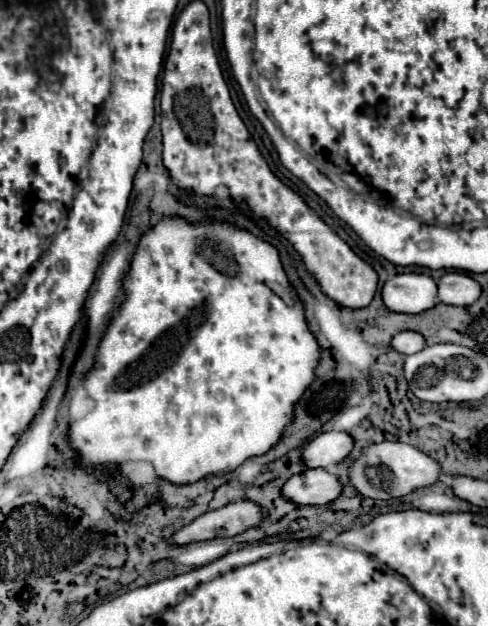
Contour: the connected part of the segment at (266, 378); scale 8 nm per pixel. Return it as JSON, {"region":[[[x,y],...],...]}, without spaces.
{"region":[[[164,218],[154,228],[150,228],[136,248],[132,258],[132,266],[128,276],[124,278],[124,292],[126,300],[122,302],[118,314],[112,318],[96,356],[96,366],[84,380],[88,394],[94,398],[96,408],[84,416],[82,420],[74,420],[70,424],[70,442],[80,452],[82,464],[98,466],[98,464],[122,464],[122,462],[136,462],[146,460],[152,462],[156,468],[156,476],[172,482],[172,484],[186,484],[196,482],[208,474],[220,474],[220,470],[234,470],[246,458],[264,454],[276,438],[280,438],[280,430],[284,430],[284,422],[288,422],[288,410],[292,410],[292,402],[304,394],[304,386],[312,382],[316,370],[316,354],[318,342],[314,334],[308,330],[304,322],[304,312],[300,308],[280,304],[280,296],[270,290],[268,284],[288,284],[284,268],[278,260],[278,250],[250,232],[234,228],[230,224],[216,224],[216,222],[202,222],[202,224],[188,224],[184,218]]]}

